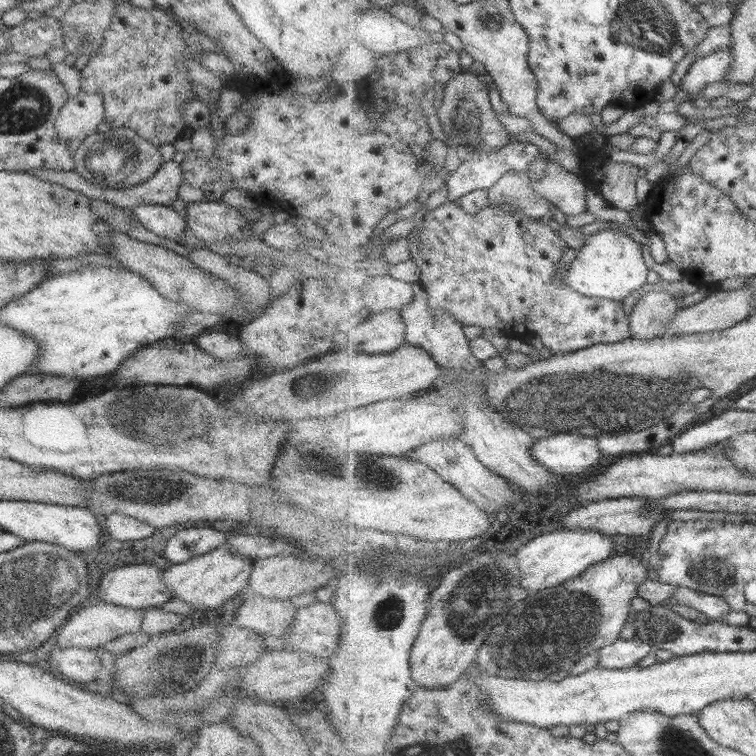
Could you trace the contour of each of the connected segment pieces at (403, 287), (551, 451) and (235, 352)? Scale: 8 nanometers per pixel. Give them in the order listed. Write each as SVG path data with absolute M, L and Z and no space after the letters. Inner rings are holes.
M377 275L368 281L363 294L363 306L373 314L391 309L401 312L414 299L412 283L403 282L391 275Z
M559 433L536 439L532 453L549 471L572 475L587 473L597 466L603 451L595 437Z
M209 329L196 338L196 346L217 360L231 362L245 354L242 342L236 336L225 332L212 332Z

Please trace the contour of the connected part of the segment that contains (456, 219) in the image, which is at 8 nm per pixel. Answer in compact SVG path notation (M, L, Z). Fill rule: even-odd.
M460 200L446 201L442 205L428 211L423 219L417 221L414 229L408 234L408 240L410 240L409 251L411 258L417 262L419 268L421 268L421 283L426 286L430 307L435 311L449 311L454 314L461 325L463 326L479 326L482 329L499 329L506 335L518 335L521 332L529 330L534 337L540 340L546 348L549 348L552 355L555 354L571 354L571 352L577 352L585 348L591 348L597 344L615 344L617 342L625 342L632 337L630 330L630 317L625 314L623 304L621 301L614 301L613 299L604 299L597 297L588 297L576 290L573 290L566 283L566 272L564 276L557 274L557 267L559 266L559 260L563 256L563 252L567 250L567 242L559 236L559 233L548 225L542 224L539 219L527 216L524 212L513 211L503 212L498 205L488 205L484 209L481 209L478 213L468 214L459 206Z

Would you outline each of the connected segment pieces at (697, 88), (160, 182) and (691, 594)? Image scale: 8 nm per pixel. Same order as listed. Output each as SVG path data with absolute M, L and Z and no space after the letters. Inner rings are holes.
M728 46L726 49L718 49L716 53L705 58L695 60L682 78L679 88L682 88L691 100L700 98L704 88L716 82L723 82L728 78L733 53L734 48Z
M171 160L163 161L155 174L146 181L124 189L101 188L100 198L127 209L137 203L170 206L171 202L178 197L177 191L181 181L180 165Z
M685 586L677 588L665 606L670 606L673 601L700 610L711 622L724 621L731 610L730 604L723 597L705 594Z

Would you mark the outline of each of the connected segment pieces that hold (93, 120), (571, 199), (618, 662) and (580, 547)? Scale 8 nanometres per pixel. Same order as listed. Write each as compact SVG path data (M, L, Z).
M79 91L69 96L54 120L54 130L61 142L73 139L83 141L96 132L97 124L104 122L101 95Z
M555 160L542 178L530 183L535 192L566 215L581 216L588 211L588 183L581 180L579 175L563 170Z
M635 634L630 639L617 639L599 650L597 667L608 669L633 668L651 654L652 646Z
M557 528L528 541L517 549L516 555L522 572L522 585L531 593L557 586L583 575L589 567L611 559L615 552L613 536L594 530L580 531Z

